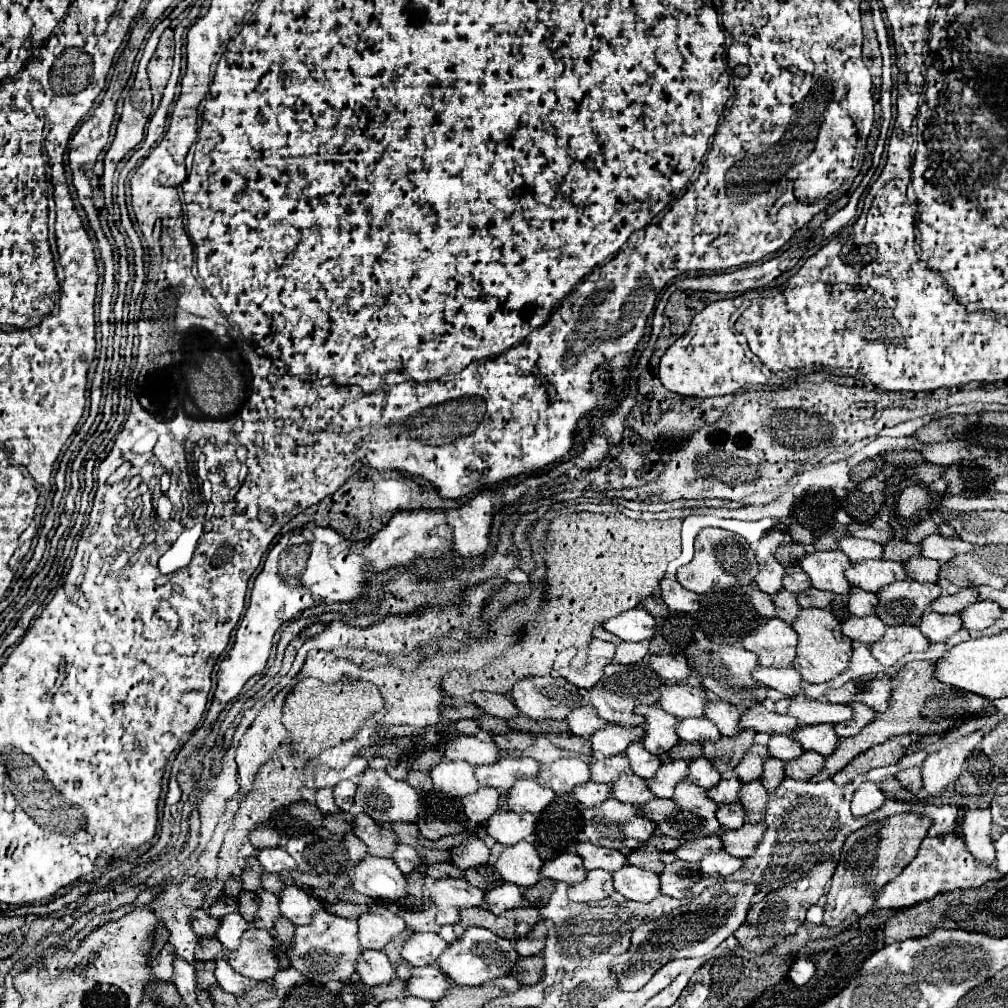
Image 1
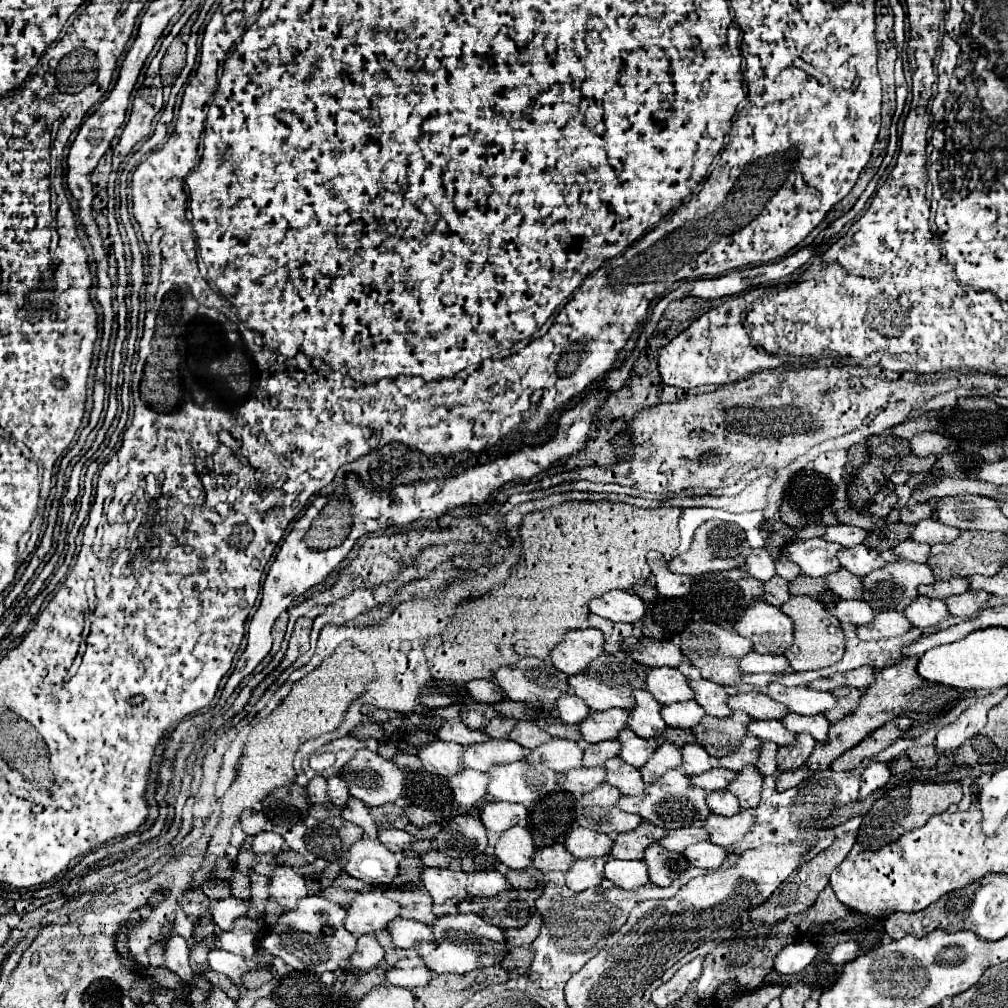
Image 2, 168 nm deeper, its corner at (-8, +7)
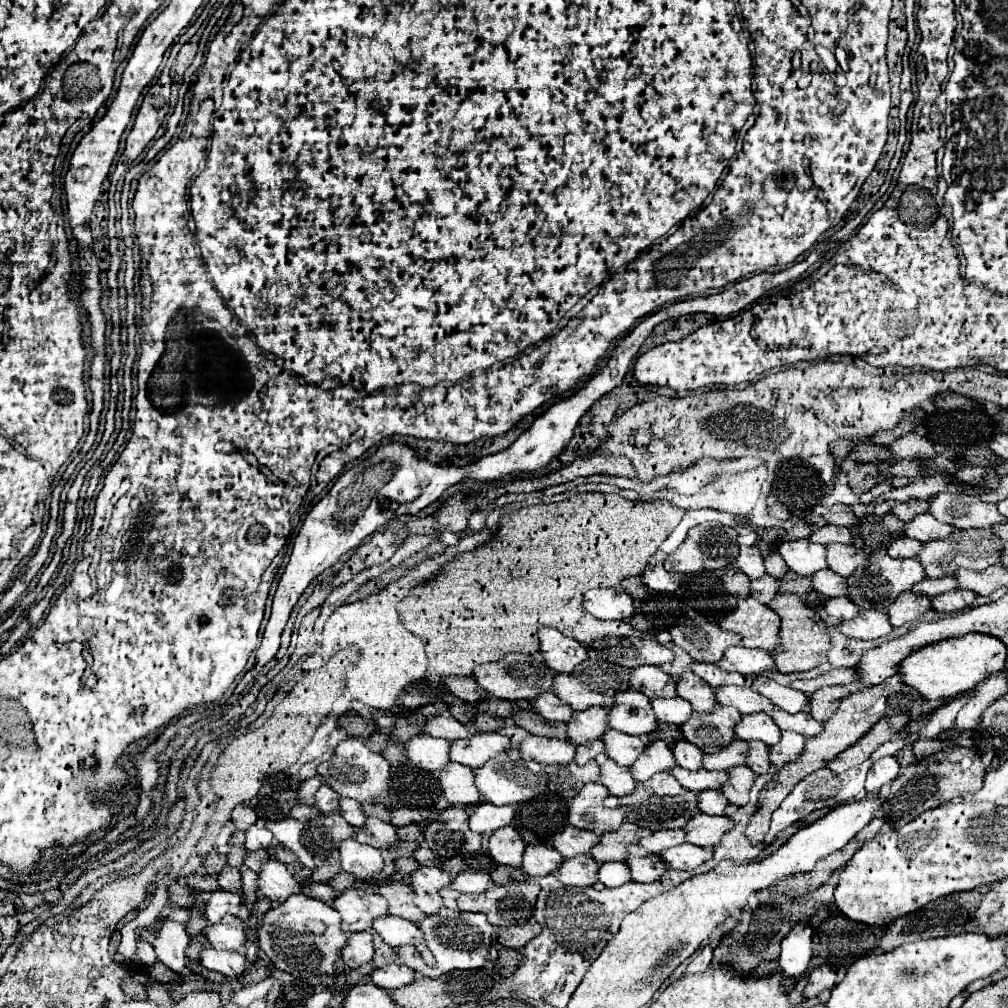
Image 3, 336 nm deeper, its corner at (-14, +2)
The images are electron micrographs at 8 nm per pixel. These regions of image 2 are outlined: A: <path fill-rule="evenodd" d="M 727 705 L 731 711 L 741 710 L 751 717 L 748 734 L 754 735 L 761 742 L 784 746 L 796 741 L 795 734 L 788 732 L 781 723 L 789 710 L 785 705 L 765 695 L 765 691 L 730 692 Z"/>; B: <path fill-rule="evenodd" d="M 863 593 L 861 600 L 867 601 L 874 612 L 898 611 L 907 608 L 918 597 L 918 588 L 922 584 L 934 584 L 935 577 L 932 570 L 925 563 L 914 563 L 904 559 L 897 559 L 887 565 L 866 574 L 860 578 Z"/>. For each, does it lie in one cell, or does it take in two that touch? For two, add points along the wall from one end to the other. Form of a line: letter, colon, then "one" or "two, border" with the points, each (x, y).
A: two, border (751, 720), (754, 718), (776, 718), (780, 720)
B: one

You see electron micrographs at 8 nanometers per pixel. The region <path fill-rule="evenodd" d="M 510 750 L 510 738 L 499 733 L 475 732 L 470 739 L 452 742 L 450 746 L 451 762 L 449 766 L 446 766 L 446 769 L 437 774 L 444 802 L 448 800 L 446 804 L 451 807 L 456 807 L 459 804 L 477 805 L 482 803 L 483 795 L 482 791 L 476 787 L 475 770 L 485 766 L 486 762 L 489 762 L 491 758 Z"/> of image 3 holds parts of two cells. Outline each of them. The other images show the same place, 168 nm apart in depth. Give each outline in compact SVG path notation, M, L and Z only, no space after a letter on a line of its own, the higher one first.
M480 732L462 741L455 741L450 746L450 760L477 770L485 766L491 758L511 750L510 738L499 733Z
M450 762L446 769L437 774L441 785L443 800L446 804L456 807L459 804L477 805L482 803L482 791L476 787L474 769L467 768L463 764Z

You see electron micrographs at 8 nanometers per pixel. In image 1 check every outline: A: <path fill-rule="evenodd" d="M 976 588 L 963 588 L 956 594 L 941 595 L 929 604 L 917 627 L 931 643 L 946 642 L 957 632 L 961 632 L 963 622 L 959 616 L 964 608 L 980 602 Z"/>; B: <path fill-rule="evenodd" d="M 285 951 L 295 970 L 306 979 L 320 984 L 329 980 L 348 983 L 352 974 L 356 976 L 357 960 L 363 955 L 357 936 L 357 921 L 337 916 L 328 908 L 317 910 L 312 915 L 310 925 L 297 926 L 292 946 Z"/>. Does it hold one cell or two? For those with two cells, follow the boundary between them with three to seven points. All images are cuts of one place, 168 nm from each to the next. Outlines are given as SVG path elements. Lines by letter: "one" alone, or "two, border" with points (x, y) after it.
A: two, border (929, 609), (938, 613), (956, 613), (958, 615)
B: one

